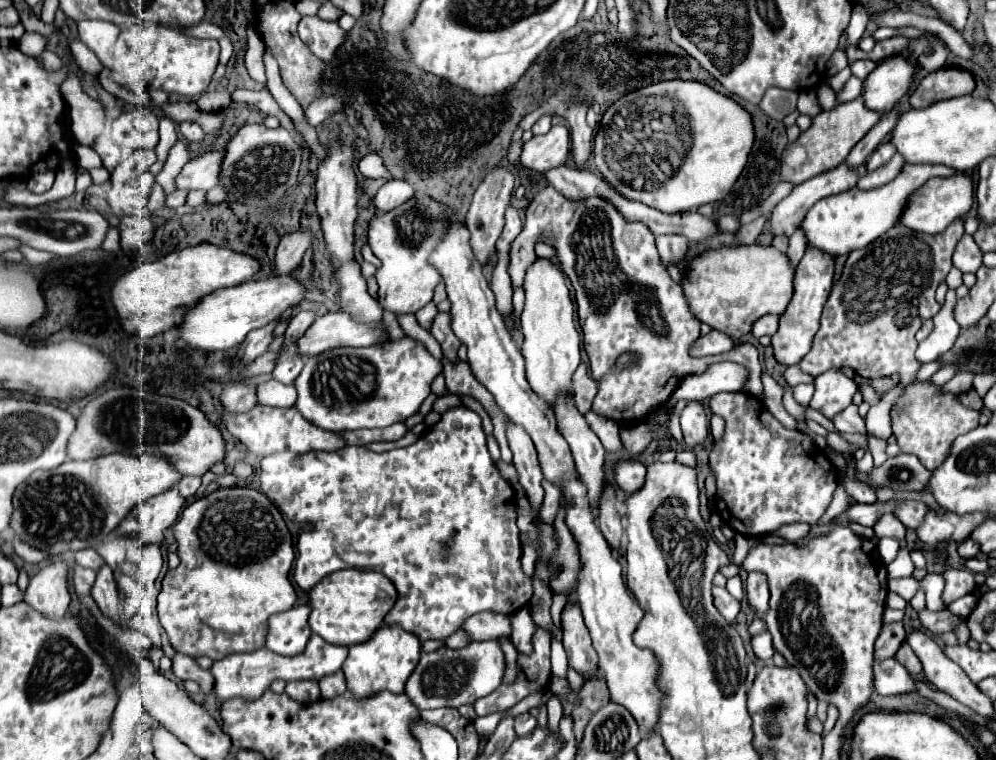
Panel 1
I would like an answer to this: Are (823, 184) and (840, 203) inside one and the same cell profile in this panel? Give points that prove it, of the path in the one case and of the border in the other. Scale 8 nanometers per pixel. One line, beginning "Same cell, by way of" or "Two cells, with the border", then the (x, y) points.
Two cells, with the border (800, 229), (801, 222), (805, 219), (807, 212), (819, 200), (856, 187)

